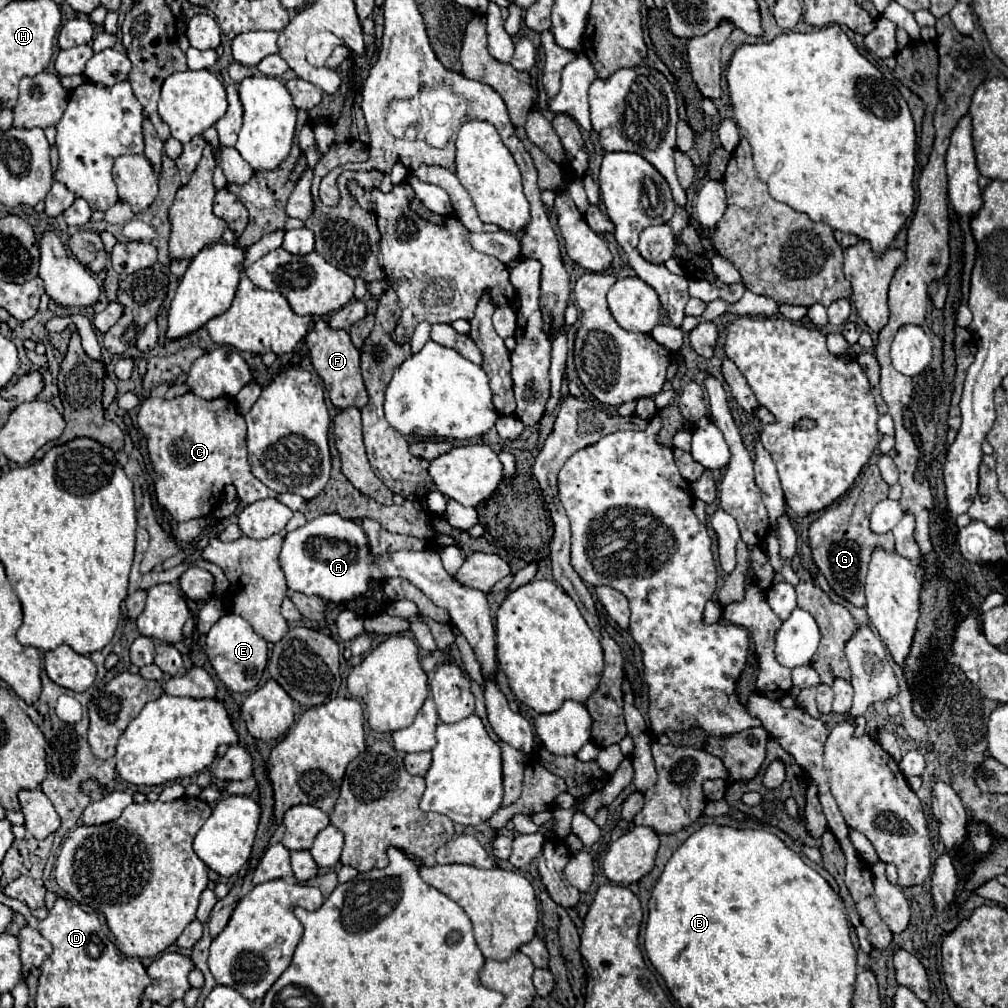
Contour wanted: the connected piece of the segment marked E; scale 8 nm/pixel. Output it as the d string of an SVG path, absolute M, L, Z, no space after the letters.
M235 613L223 615L207 633L207 657L217 673L217 677L225 683L227 689L235 693L247 693L257 689L261 675L267 667L267 641L253 631L253 627Z

